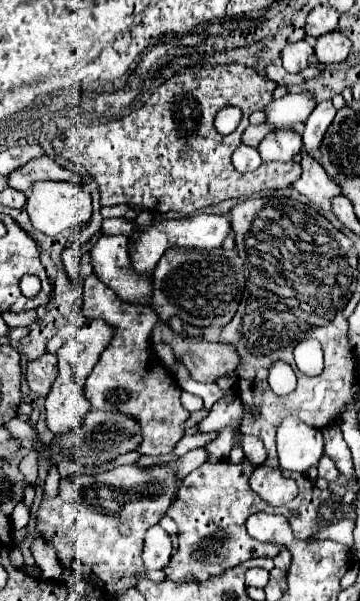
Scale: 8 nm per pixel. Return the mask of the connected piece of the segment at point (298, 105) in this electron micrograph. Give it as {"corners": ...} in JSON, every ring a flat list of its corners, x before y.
{"corners":[[287,92,283,98,273,100,265,112,267,122,275,126,275,130,287,130,293,128,297,122,305,122,311,110,317,106,313,92]]}

